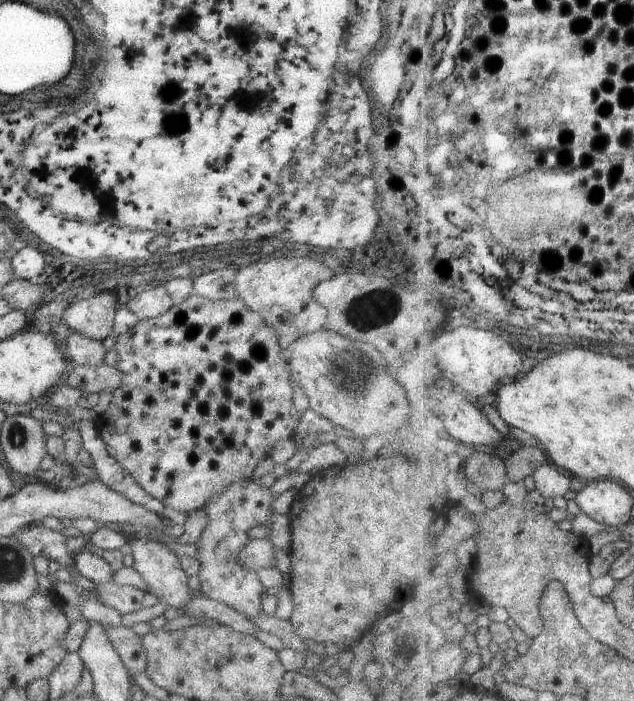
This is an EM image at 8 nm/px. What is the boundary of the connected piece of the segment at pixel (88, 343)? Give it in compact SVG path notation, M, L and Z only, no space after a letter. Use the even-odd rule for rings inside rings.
M74 333L66 336L65 352L76 365L100 366L104 364L106 349L102 341L90 340L88 337Z

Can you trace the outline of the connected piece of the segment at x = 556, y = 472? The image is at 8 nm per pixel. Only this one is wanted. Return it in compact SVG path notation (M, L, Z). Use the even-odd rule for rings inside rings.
M547 463L535 471L536 492L548 500L556 500L568 494L572 488L572 475Z

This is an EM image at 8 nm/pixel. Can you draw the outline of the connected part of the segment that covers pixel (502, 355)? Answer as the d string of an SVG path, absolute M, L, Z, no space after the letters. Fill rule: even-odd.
M466 326L438 338L436 356L440 360L440 366L452 374L452 380L476 398L490 396L500 388L500 384L508 382L508 378L516 378L524 370L522 356L500 334Z

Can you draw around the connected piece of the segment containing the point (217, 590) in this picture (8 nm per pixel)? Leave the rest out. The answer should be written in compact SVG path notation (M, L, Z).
M247 479L232 484L221 496L213 497L203 507L208 514L208 523L200 540L195 544L199 550L200 593L202 596L242 614L248 619L263 614L262 600L265 590L256 576L256 572L245 570L237 562L239 551L249 542L246 532L263 525L273 516L271 503L274 497L267 487L262 487L258 480Z

